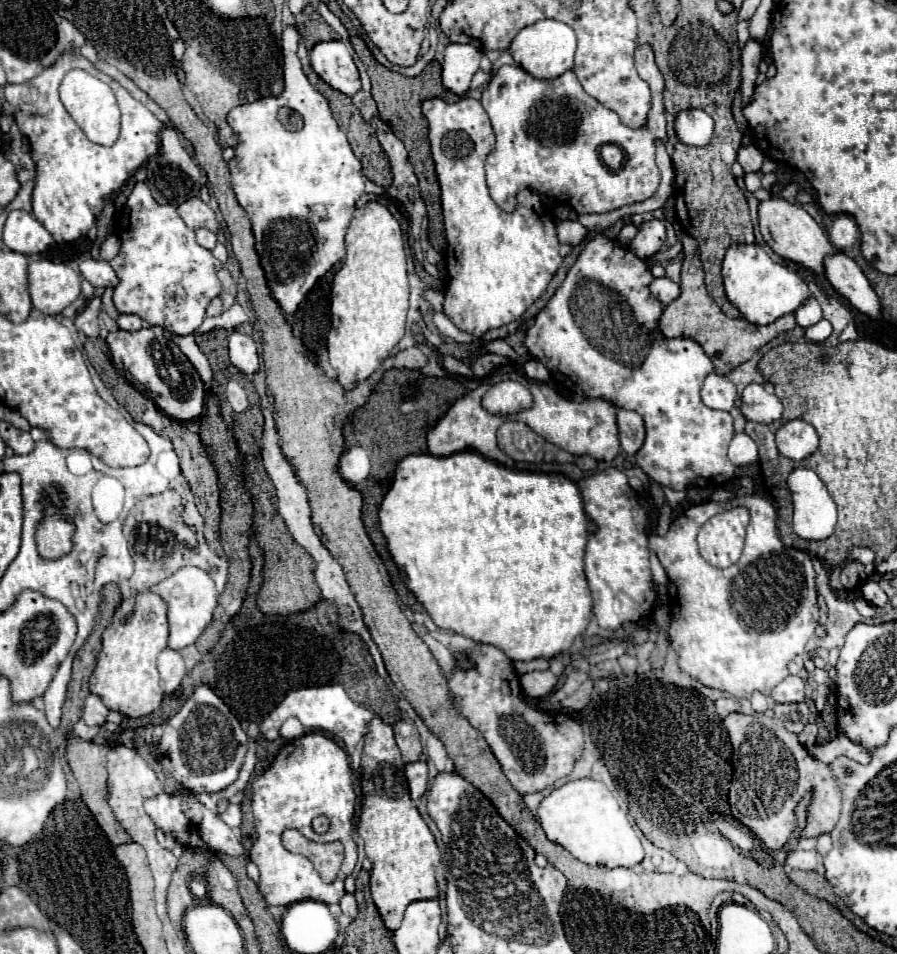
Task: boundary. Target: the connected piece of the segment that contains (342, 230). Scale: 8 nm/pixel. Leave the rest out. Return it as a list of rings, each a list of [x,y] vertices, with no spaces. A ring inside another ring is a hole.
[[[286,26],[282,32],[282,50],[284,50],[284,92],[280,96],[272,96],[266,100],[256,100],[254,104],[236,106],[226,122],[234,130],[238,144],[236,156],[230,160],[232,188],[240,206],[246,210],[252,232],[256,238],[256,252],[260,256],[260,264],[268,282],[270,296],[276,300],[286,318],[290,318],[298,304],[304,300],[308,290],[322,278],[336,262],[340,262],[346,254],[344,236],[354,218],[356,202],[364,194],[364,174],[360,160],[354,156],[346,134],[340,132],[328,100],[308,82],[302,72],[298,60],[298,40],[300,34],[294,26]],[[288,106],[302,114],[304,126],[298,132],[280,130],[278,108]]]

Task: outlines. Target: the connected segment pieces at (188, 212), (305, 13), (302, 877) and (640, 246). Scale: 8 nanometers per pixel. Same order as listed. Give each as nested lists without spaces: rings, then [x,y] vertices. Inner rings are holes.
[[[190,198],[178,206],[178,214],[188,224],[188,228],[208,228],[212,232],[218,230],[218,220],[208,204],[204,204],[200,198]]]
[[[306,6],[302,10],[302,18],[304,18],[304,44],[310,50],[312,46],[316,46],[318,42],[324,40],[336,40],[338,34],[322,20],[322,16],[318,16],[314,6]]]
[[[316,732],[290,740],[278,752],[270,768],[264,770],[252,782],[252,814],[256,826],[256,842],[250,848],[250,860],[260,870],[258,888],[268,904],[290,906],[302,900],[318,900],[326,904],[340,902],[340,898],[346,894],[344,878],[352,874],[356,864],[356,842],[352,838],[354,800],[356,794],[348,754],[334,740]],[[320,814],[324,814],[332,824],[326,834],[316,834],[312,830],[312,820]],[[286,828],[296,828],[308,840],[314,842],[342,840],[346,848],[346,860],[338,872],[336,882],[324,884],[312,862],[306,860],[306,856],[292,854],[282,846],[280,836]]]
[[[650,220],[650,222],[646,222],[646,224],[640,228],[640,232],[636,234],[636,238],[630,242],[630,250],[632,250],[638,258],[646,260],[646,258],[650,258],[654,252],[658,252],[658,250],[662,248],[664,240],[666,240],[664,222],[660,222],[660,220]]]

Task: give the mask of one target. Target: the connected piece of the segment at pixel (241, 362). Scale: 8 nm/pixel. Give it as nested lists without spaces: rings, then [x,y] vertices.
[[[232,332],[228,336],[228,352],[230,352],[230,362],[246,376],[252,376],[260,368],[258,360],[258,348],[256,342],[244,334],[244,332]]]

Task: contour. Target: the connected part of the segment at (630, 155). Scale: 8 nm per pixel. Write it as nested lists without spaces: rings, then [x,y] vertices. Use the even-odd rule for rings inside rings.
[[[650,44],[638,46],[636,68],[652,84],[654,92],[652,120],[640,130],[626,128],[616,112],[588,96],[572,70],[554,80],[538,80],[520,66],[502,66],[484,88],[480,100],[492,120],[496,136],[494,150],[486,158],[486,182],[494,202],[502,210],[512,212],[516,208],[516,194],[530,188],[568,200],[578,214],[604,214],[650,198],[660,182],[660,172],[654,162],[656,142],[666,144],[664,74],[654,62]],[[604,144],[616,144],[624,150],[626,162],[620,170],[610,170],[602,162],[600,146]]]

